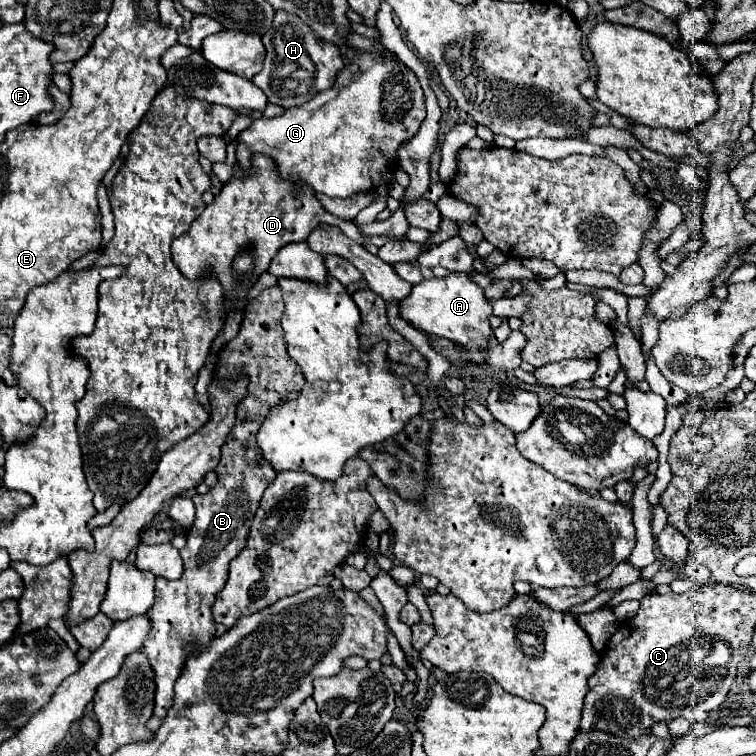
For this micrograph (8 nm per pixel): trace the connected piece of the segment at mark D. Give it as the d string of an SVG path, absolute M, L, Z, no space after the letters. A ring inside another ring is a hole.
M253 155L251 161L253 169L249 179L233 177L227 185L223 185L221 193L213 199L213 203L207 205L205 211L193 221L191 229L183 237L173 241L173 263L189 281L199 281L207 277L217 279L223 287L225 299L231 299L239 291L239 275L233 273L231 265L241 251L249 251L253 255L253 271L245 277L247 285L251 285L263 271L267 271L269 261L281 247L285 247L287 243L305 241L311 233L311 227L323 223L339 227L351 241L359 245L383 247L387 241L391 241L391 237L361 235L353 221L343 221L335 219L333 215L327 215L327 211L323 211L323 207L315 203L311 187L289 185L283 179L279 179L275 163L267 155ZM293 189L301 189L301 193L293 195Z

